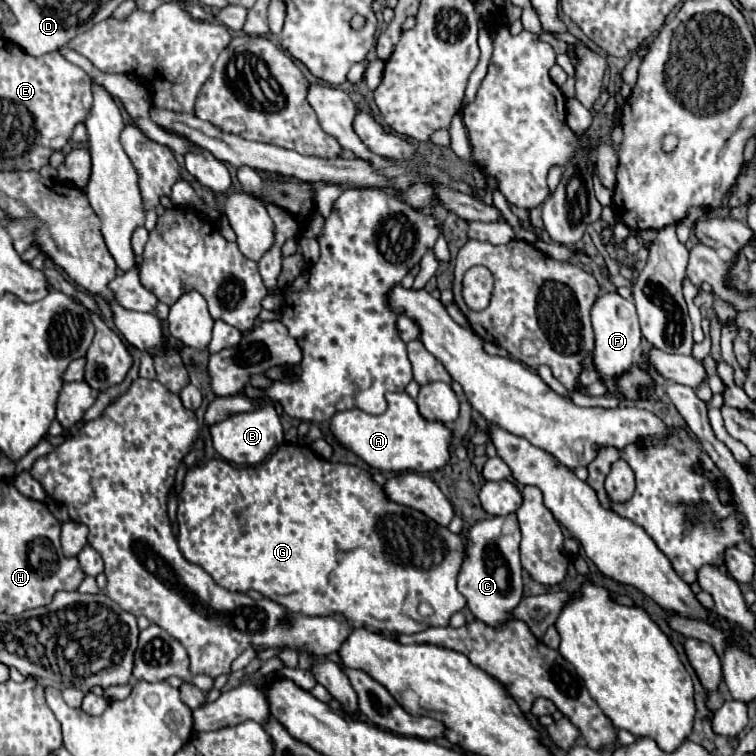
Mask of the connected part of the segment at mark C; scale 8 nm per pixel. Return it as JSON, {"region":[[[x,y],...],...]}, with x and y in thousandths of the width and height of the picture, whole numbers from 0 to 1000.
{"region":[[[681,680],[657,683],[626,693],[618,704],[615,741],[607,754],[607,783],[618,791],[620,807],[642,825],[668,825],[671,810],[692,791],[687,743],[687,696]]]}

